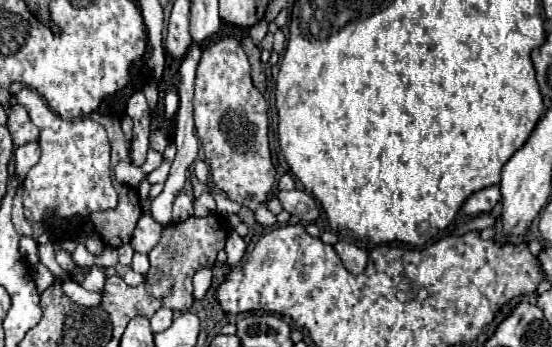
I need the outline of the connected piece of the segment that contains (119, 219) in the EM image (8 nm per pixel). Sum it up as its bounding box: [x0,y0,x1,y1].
[89,182,143,248]

